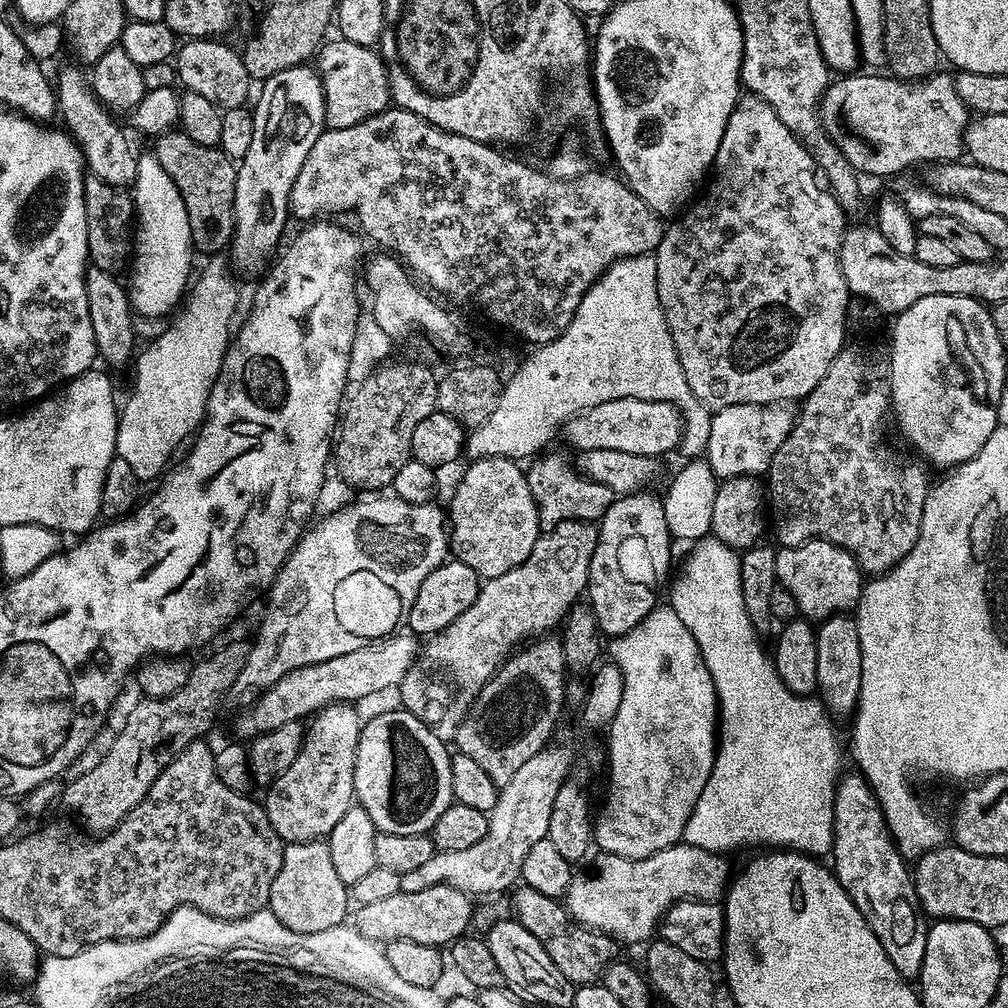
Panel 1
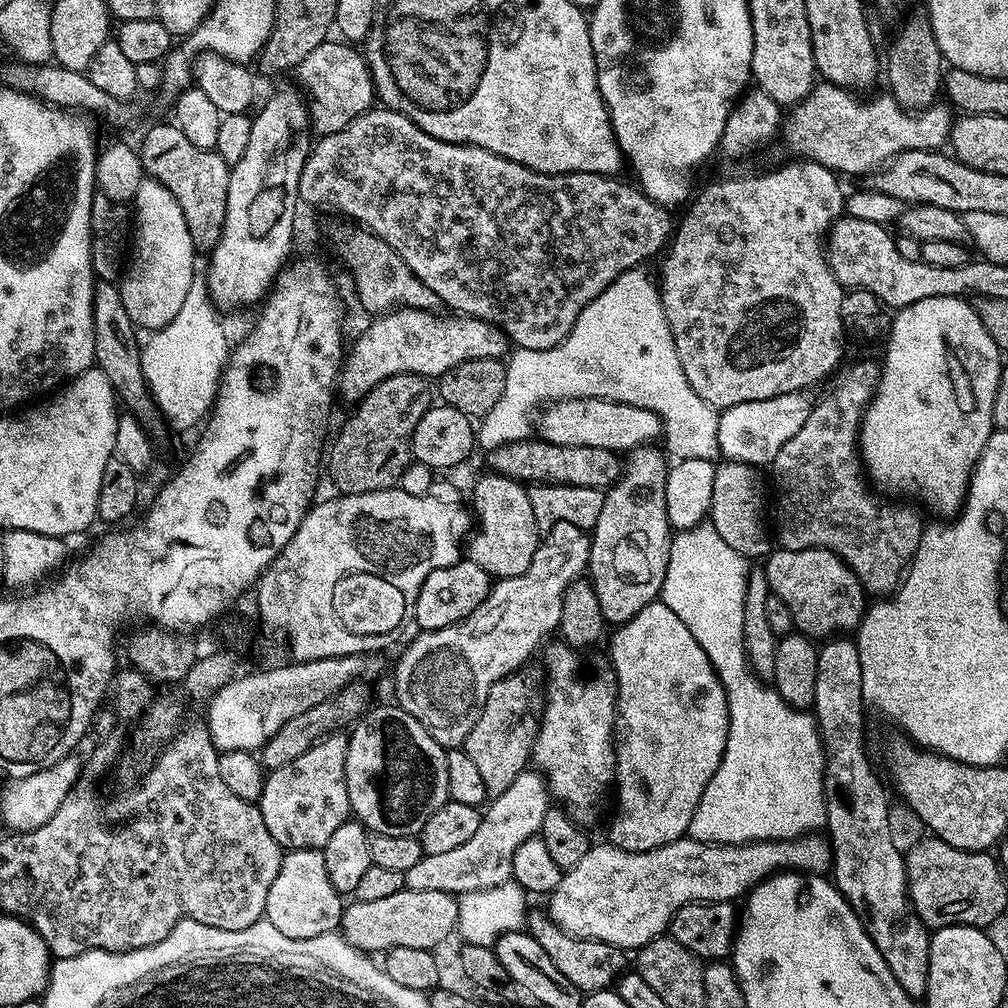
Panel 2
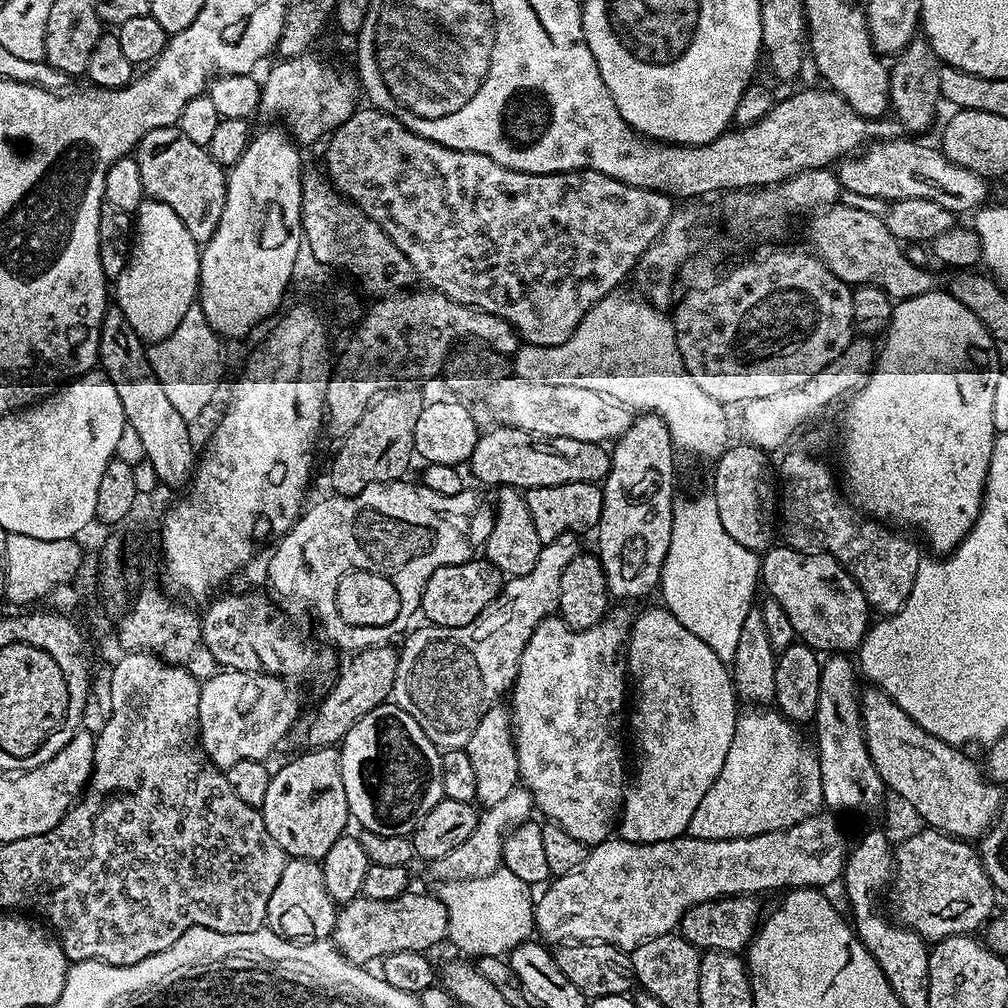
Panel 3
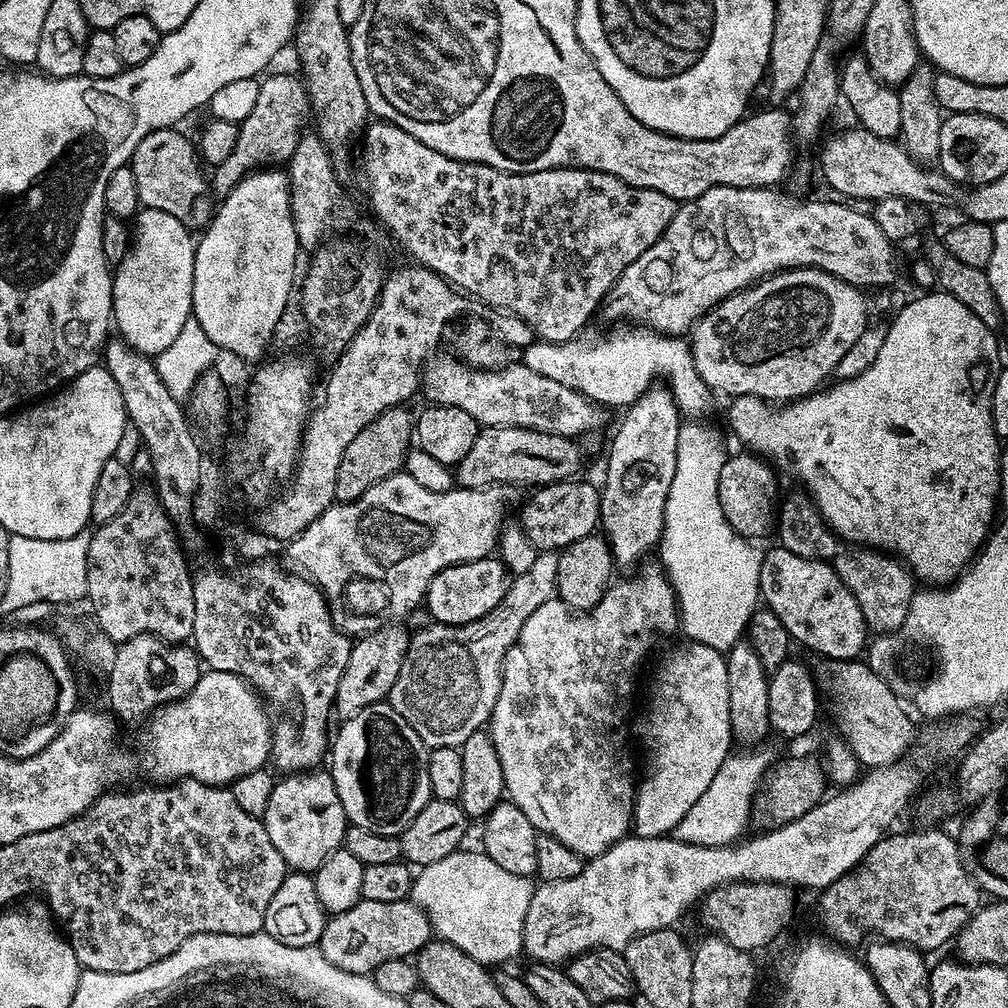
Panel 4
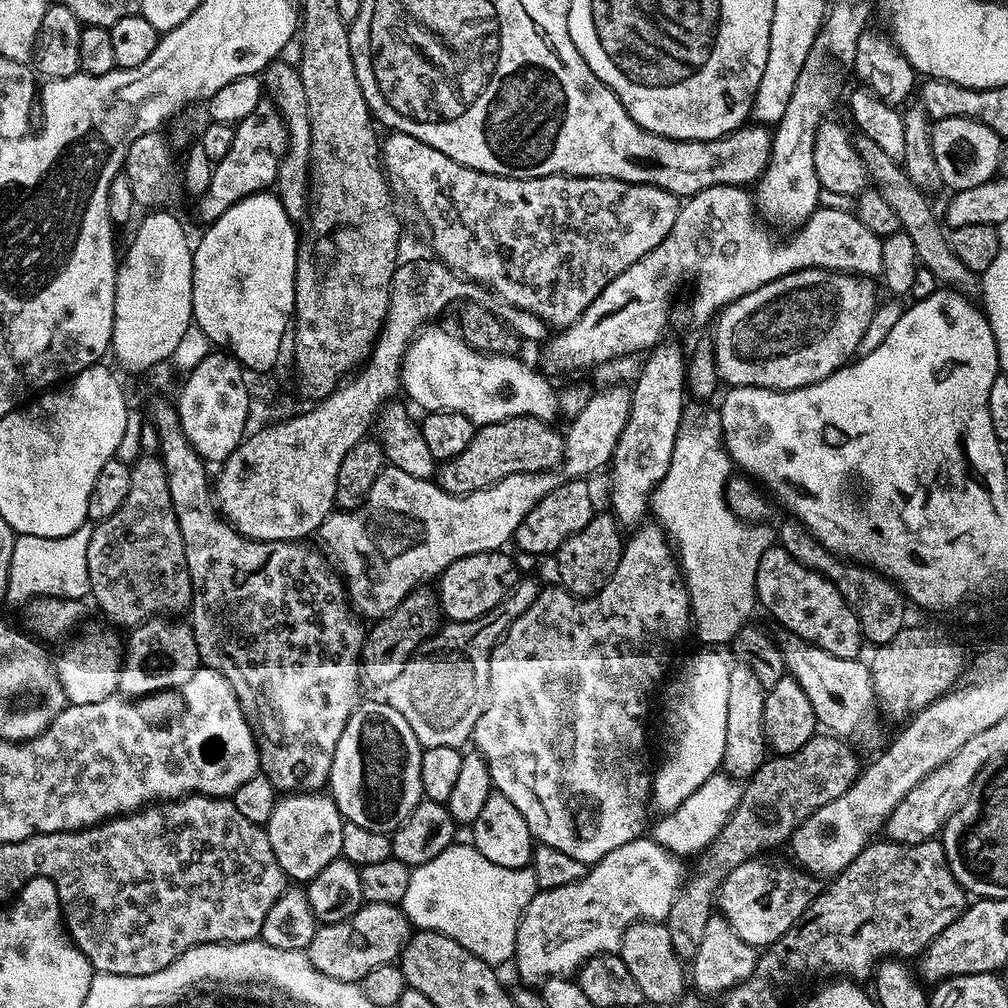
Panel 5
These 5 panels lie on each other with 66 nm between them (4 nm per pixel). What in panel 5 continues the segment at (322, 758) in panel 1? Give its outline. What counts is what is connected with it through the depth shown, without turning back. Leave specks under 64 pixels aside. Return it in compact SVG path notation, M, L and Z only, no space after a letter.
M323 791L281 795L274 806L274 814L270 814L266 831L274 858L278 858L278 866L282 866L285 877L292 882L307 882L318 874L318 870L341 859L342 826L345 822L331 795Z

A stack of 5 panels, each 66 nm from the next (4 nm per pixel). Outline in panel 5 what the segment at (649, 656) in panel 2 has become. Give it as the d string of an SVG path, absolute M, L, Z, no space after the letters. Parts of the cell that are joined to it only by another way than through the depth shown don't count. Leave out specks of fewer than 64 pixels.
M700 650L684 664L684 669L671 677L672 685L664 692L664 724L668 727L668 745L664 748L664 761L660 769L655 769L652 778L650 804L657 813L673 812L706 778L717 775L721 771L726 754L726 710L728 709L728 691L730 690L730 660L720 650Z

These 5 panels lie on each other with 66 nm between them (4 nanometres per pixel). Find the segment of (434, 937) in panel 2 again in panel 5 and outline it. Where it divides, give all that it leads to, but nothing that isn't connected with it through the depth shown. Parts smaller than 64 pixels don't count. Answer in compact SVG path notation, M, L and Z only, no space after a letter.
M365 904L350 918L342 922L319 925L306 950L306 959L316 972L330 978L355 984L362 982L374 966L399 961L400 951L408 944L413 925L408 925L408 916L403 907L394 904Z

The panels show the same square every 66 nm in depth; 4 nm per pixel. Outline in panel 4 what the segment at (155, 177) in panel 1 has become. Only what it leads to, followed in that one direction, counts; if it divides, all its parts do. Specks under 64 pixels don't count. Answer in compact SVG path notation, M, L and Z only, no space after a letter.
M141 207L134 217L135 229L132 245L128 248L126 258L115 265L112 277L112 319L119 339L124 340L143 356L155 358L174 343L174 337L181 332L182 326L192 316L192 283L194 282L194 258L196 244L191 231L162 210Z

